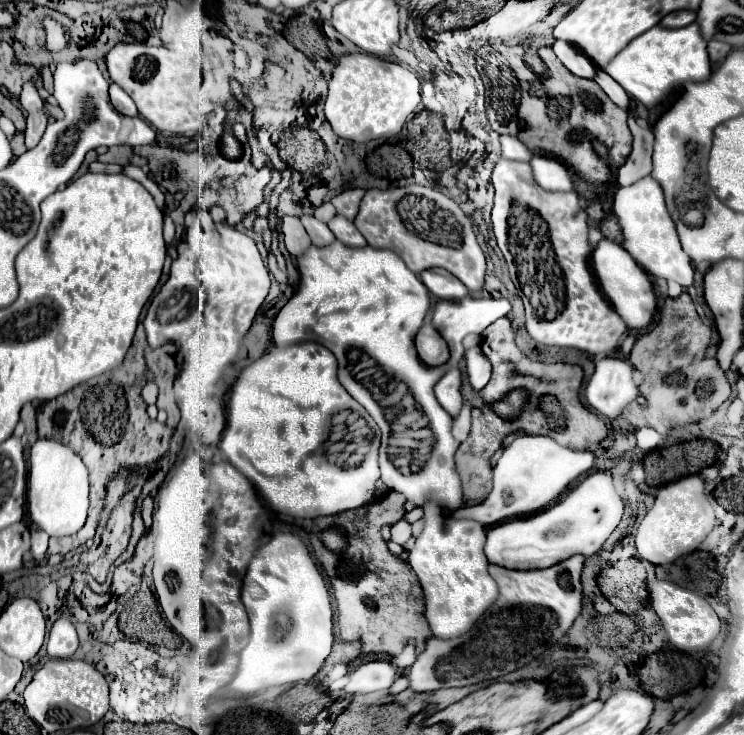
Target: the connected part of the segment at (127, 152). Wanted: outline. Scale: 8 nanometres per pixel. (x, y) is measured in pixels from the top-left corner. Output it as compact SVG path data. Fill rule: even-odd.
M114 146L114 148L108 148L108 152L100 160L102 162L114 162L114 164L120 164L120 166L128 166L130 158L132 158L130 146Z

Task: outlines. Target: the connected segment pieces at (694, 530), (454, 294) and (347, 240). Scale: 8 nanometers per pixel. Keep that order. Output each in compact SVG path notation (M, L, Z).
M698 476L682 478L658 490L652 510L646 514L636 532L636 550L642 560L652 564L672 564L684 554L692 554L714 528L714 508L704 492L704 482Z
M428 268L420 274L420 278L426 288L442 300L462 300L470 294L470 290L444 268Z
M334 216L330 222L328 222L332 234L336 236L336 240L340 240L342 244L346 246L354 246L354 248L362 248L366 246L366 240L362 238L362 234L356 230L356 226L346 220L344 216Z

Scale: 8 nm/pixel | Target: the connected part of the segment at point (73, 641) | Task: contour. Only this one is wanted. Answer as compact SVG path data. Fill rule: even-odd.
M58 618L52 624L46 648L48 648L50 658L70 658L76 652L78 636L76 636L76 628L72 626L70 620Z

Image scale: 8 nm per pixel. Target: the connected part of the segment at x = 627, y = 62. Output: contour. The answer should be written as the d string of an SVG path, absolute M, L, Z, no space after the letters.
M694 22L678 30L654 26L650 32L634 38L604 70L628 92L630 98L646 108L654 108L670 94L674 84L704 82L710 78L710 60L706 40L700 34L700 26Z

